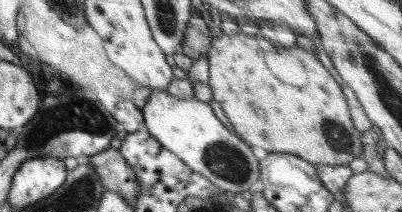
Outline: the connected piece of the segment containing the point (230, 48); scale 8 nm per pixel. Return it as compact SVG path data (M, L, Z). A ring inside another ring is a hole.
M239 31L235 35L223 33L212 38L207 58L214 101L220 103L240 139L265 153L294 154L313 164L348 165L362 154L362 133L358 133L350 121L348 105L340 87L314 54L306 53L297 45L290 49L276 45L259 34ZM288 57L294 65L286 67L286 61L282 63L282 59ZM278 69L290 69L288 75L304 73L306 79L310 79L308 89L284 83L274 75Z

